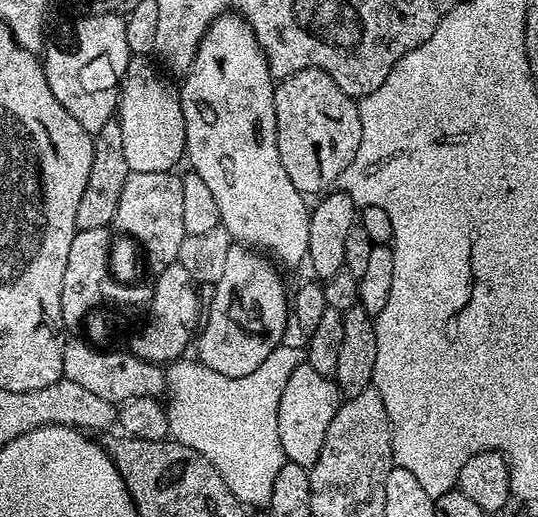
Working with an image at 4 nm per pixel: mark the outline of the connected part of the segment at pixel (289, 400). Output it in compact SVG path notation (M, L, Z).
M303 361L291 373L283 397L279 397L279 445L283 445L286 460L303 468L311 468L323 449L323 437L327 437L327 425L341 408L343 396L336 382L323 373L315 373L308 361Z

